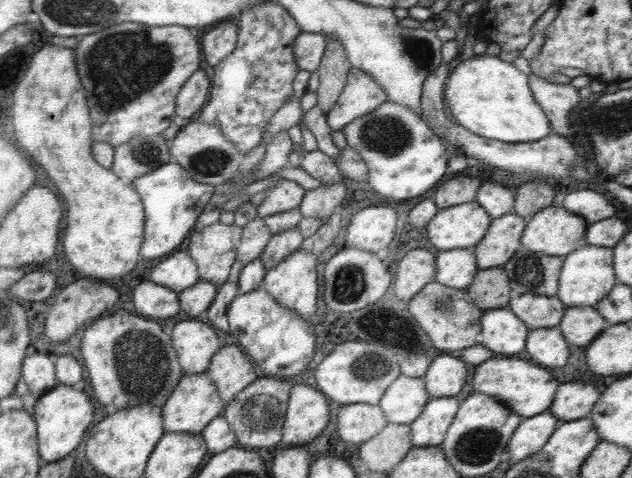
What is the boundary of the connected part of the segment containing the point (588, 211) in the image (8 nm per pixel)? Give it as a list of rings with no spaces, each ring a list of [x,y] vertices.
[[[593,190],[569,192],[562,205],[569,212],[581,216],[587,224],[593,224],[593,222],[599,222],[599,220],[615,215],[615,204],[606,197],[605,192],[603,194],[593,192]]]

